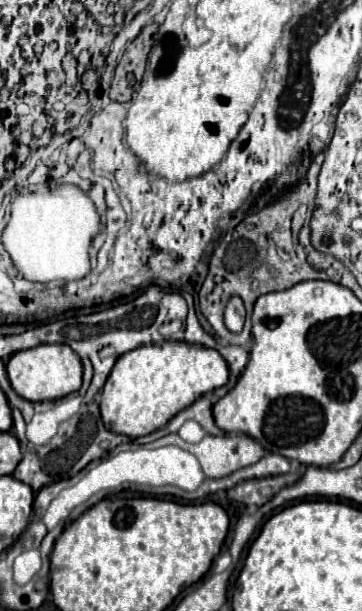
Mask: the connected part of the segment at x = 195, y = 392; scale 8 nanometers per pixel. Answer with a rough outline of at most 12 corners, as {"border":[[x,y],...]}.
{"border":[[184,341],[120,355],[98,404],[138,439],[226,383],[216,349]]}

